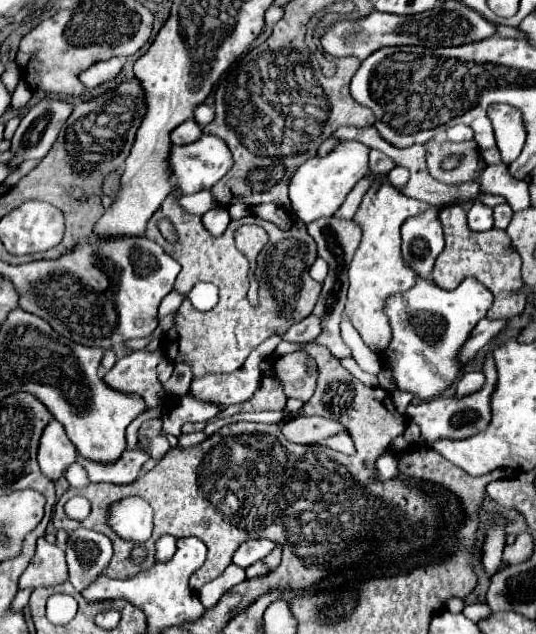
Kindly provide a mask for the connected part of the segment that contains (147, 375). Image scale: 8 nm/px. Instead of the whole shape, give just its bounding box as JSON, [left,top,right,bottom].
[103,349,165,409]

